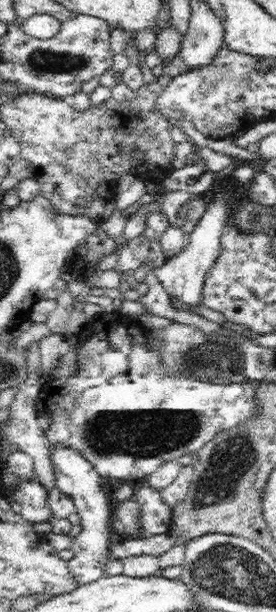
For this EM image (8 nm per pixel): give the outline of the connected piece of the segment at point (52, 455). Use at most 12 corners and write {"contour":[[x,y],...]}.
{"contour":[[50,443],[53,485],[69,494],[82,532],[71,543],[70,583],[96,582],[110,546],[105,478],[64,443]]}

